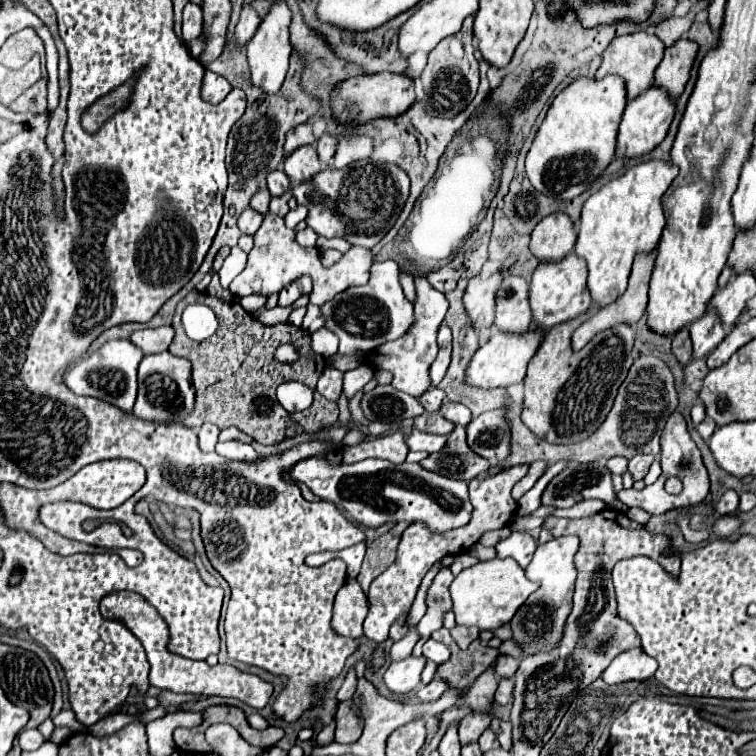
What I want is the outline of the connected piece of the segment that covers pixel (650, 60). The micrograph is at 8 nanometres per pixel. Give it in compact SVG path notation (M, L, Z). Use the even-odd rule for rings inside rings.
M637 31L637 33L615 37L603 53L603 61L595 73L595 79L599 81L605 75L619 75L625 81L627 101L633 101L637 95L641 95L645 89L653 85L653 73L663 59L663 51L665 51L665 45L653 31Z

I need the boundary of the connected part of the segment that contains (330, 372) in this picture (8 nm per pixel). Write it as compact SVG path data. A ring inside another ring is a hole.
M325 369L325 373L317 383L317 391L329 401L337 401L341 395L341 385L343 385L343 373L339 369Z

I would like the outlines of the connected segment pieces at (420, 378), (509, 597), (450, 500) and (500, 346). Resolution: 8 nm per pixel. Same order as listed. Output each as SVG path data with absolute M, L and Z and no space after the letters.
M417 275L415 277L415 303L413 303L415 321L413 321L413 325L399 339L387 341L387 343L375 347L373 351L369 351L365 357L367 363L371 367L385 369L385 371L393 373L393 387L395 389L409 393L413 397L423 395L431 385L429 365L437 357L437 329L439 329L439 325L447 313L447 307L449 307L449 303L447 303L445 295L439 293L437 289L433 289L423 275Z
M495 557L491 561L479 561L477 565L463 569L451 583L451 599L453 599L453 611L457 617L457 625L495 631L497 627L513 619L515 611L527 601L527 597L537 587L539 585L529 581L525 577L525 571L511 557L507 559Z
M307 457L299 463L295 463L289 473L291 473L293 481L305 483L317 497L335 503L339 509L343 509L347 515L351 515L357 523L361 523L365 527L371 527L371 529L377 529L385 523L423 521L431 531L447 533L447 531L453 531L457 527L467 525L471 521L471 513L473 513L473 505L467 497L467 483L465 481L443 477L439 473L423 469L417 463L395 465L395 463L385 461L385 459L367 459L367 461L353 463L353 465L347 465L347 463L331 465L323 457Z
M505 333L491 335L491 339L481 345L475 355L471 357L467 369L465 369L465 385L477 387L477 389L495 389L495 387L509 387L515 383L521 383L525 379L527 363L535 355L539 343L543 337L535 337L535 333L525 333L523 337L511 337Z

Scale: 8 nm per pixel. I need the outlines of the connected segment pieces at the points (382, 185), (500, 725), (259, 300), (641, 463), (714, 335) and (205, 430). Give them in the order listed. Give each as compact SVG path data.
M363 159L351 169L323 169L311 181L293 187L293 197L309 209L307 225L321 237L341 237L351 245L375 247L397 221L409 195L409 177L401 167Z
M493 717L493 719L491 719L491 729L497 731L497 739L499 739L501 747L509 751L509 749L511 749L511 723Z
M249 295L249 297L239 297L239 299L235 299L235 303L239 303L245 311L249 311L249 313L253 313L255 309L261 309L263 305L265 305L265 297L255 297L255 295Z
M635 455L631 461L629 461L629 471L633 473L633 477L635 477L635 481L637 479L643 479L645 475L647 475L647 471L649 471L649 465L653 463L653 455Z
M703 315L701 319L697 319L695 323L689 325L689 335L693 341L693 361L701 359L705 355L709 355L725 337L723 325L719 325L719 321L715 321L715 317L707 317Z
M205 423L203 427L197 429L197 437L199 437L199 447L201 451L213 451L217 445L217 437L219 437L219 429L211 423Z

